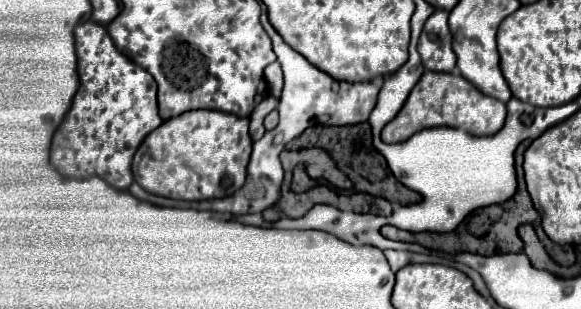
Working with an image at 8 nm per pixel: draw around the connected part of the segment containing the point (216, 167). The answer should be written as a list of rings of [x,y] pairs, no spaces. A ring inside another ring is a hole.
[[[189,110],[165,120],[145,138],[133,158],[133,176],[147,192],[177,200],[207,200],[231,196],[245,182],[251,156],[249,120],[215,110]]]

